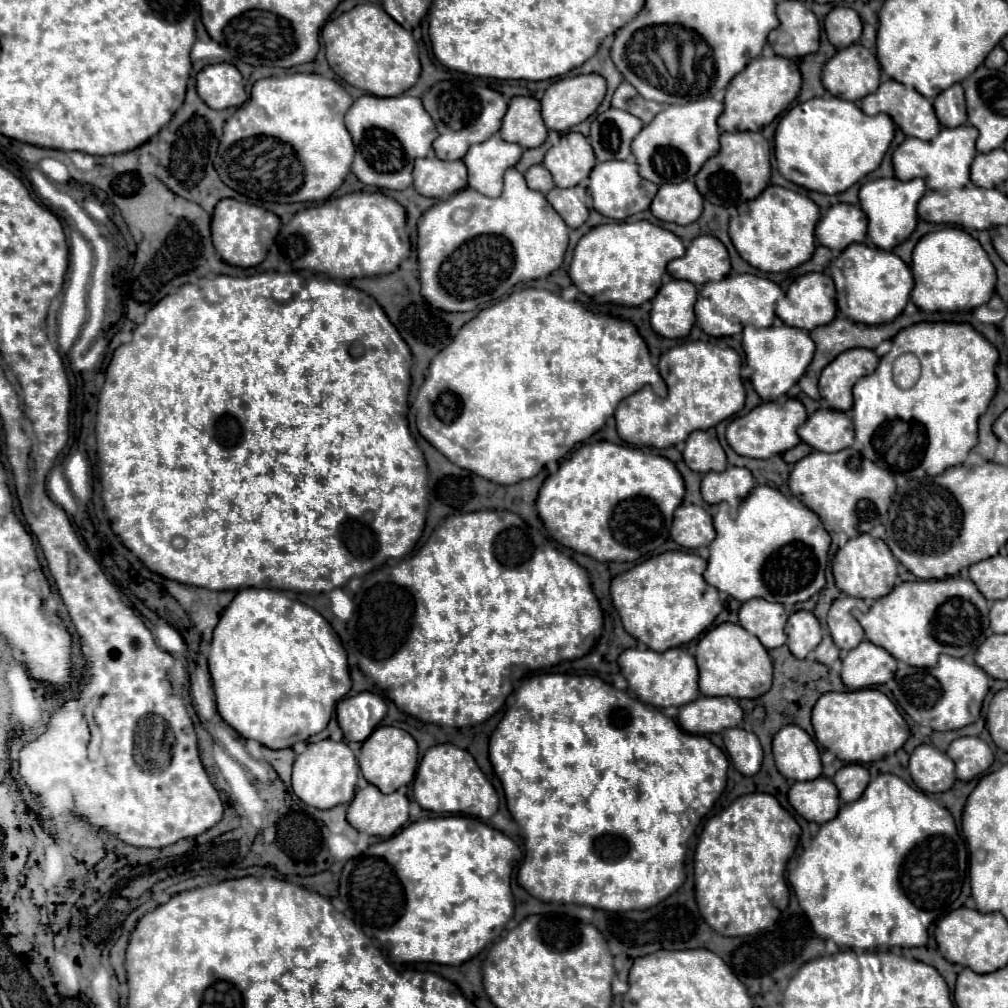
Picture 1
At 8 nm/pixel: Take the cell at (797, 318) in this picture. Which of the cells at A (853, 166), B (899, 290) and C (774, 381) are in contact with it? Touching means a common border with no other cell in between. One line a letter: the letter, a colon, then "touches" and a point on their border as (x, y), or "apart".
A: apart
B: touches (836, 291)
C: touches (794, 326)

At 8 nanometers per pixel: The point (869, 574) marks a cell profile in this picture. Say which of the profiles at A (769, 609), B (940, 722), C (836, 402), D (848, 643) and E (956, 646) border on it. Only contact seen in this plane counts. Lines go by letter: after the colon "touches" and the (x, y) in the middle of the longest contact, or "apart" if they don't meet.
A: apart
B: apart
C: apart
D: touches (855, 596)
E: touches (886, 594)

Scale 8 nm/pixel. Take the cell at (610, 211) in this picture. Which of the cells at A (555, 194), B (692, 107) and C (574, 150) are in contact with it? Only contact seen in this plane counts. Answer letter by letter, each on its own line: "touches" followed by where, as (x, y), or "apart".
A: touches (589, 195)
B: touches (640, 173)
C: touches (590, 172)

